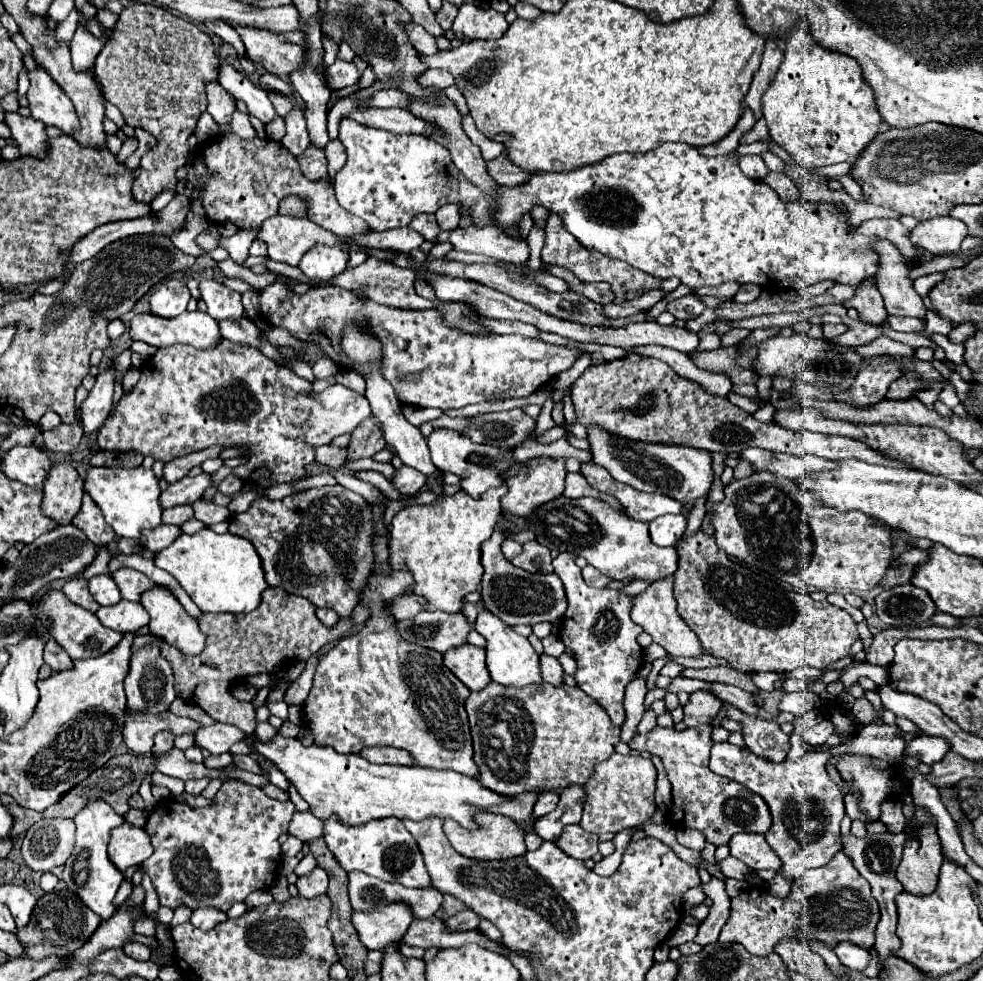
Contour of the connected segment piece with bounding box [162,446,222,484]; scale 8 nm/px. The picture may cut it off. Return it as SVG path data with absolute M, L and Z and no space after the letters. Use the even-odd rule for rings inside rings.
M212 446L212 450L204 450L204 452L194 452L194 454L188 454L188 456L182 456L182 458L176 458L172 462L166 462L164 464L164 472L162 472L162 478L166 482L176 482L180 478L184 478L192 466L198 466L202 464L204 460L208 458L218 458L220 454L220 446Z

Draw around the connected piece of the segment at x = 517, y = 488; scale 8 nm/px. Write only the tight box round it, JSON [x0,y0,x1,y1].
[502,456,566,518]

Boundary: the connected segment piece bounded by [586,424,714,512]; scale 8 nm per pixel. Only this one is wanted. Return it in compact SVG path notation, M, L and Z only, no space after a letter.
M586 426L588 444L592 452L592 460L604 466L616 482L624 482L640 492L652 494L666 494L686 504L684 512L690 512L692 504L710 492L714 472L712 472L712 458L710 452L696 450L690 446L670 446L660 442L638 442L626 440L608 432L602 426Z

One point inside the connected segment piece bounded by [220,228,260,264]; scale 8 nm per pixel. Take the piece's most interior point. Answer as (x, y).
(237, 245)

